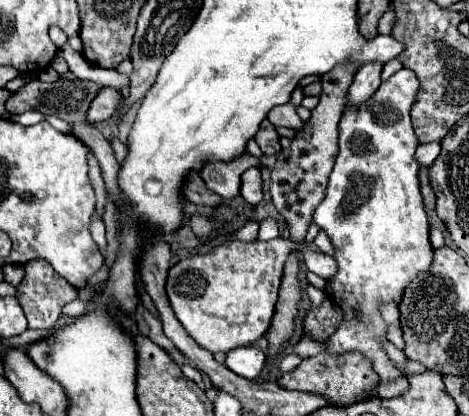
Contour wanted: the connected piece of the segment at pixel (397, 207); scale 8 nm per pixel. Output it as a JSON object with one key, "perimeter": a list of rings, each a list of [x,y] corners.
{"perimeter":[[[402,68],[400,72],[392,74],[388,82],[384,82],[364,106],[346,112],[342,116],[338,126],[340,158],[336,158],[334,170],[330,174],[326,196],[314,212],[314,222],[320,226],[320,230],[328,234],[334,246],[332,256],[338,264],[338,272],[330,280],[326,280],[324,292],[344,312],[344,320],[338,326],[338,330],[324,340],[324,352],[334,356],[342,356],[346,352],[358,352],[366,356],[372,362],[374,372],[380,376],[380,382],[384,384],[398,380],[400,370],[394,366],[394,362],[388,358],[384,350],[388,338],[386,338],[386,322],[382,318],[380,306],[390,302],[394,304],[402,302],[402,294],[406,286],[420,274],[426,274],[426,270],[430,270],[434,260],[434,248],[430,244],[430,222],[420,192],[420,178],[418,178],[420,164],[414,158],[418,148],[418,138],[410,124],[410,108],[416,100],[418,90],[420,90],[420,82],[416,74],[408,68]]]}

